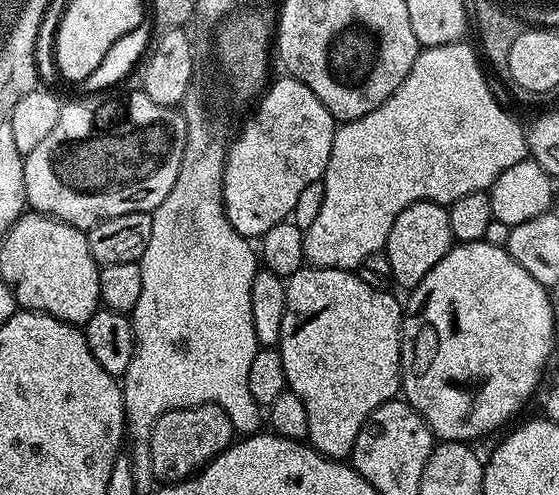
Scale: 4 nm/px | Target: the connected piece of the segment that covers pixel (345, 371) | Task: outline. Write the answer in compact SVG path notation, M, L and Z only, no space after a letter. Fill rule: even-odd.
M302 266L296 274L285 280L285 293L287 294L287 306L283 314L283 330L281 331L281 342L279 351L283 358L283 370L285 371L285 382L288 391L294 392L307 406L307 426L309 434L308 443L316 448L323 456L328 456L334 460L344 461L352 457L355 438L359 438L359 430L363 422L383 402L394 399L401 392L401 317L403 315L403 304L396 300L392 291L367 286L363 278L356 272L347 268L315 268L312 266Z

